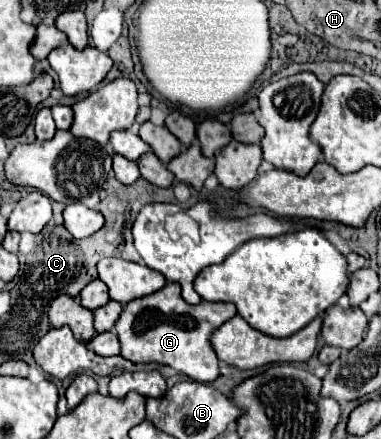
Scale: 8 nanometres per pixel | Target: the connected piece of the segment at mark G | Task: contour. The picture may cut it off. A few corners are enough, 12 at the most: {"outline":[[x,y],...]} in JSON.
{"outline":[[180,285],[130,301],[122,357],[212,383],[210,335],[234,303],[188,305]]}

